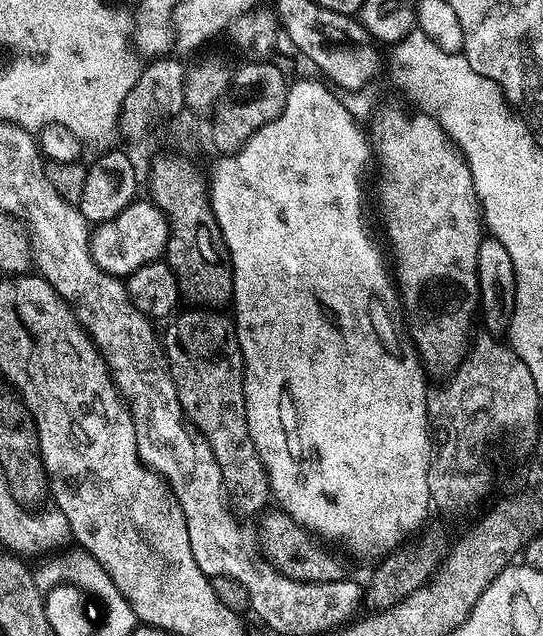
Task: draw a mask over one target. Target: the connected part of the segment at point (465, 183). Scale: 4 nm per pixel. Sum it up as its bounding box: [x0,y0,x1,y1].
[368,105,484,379]

